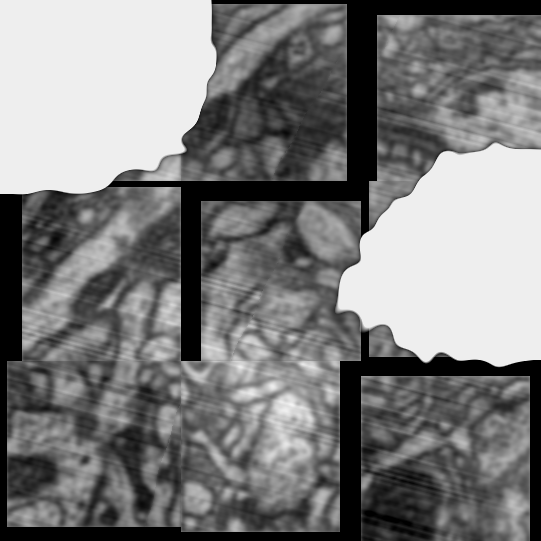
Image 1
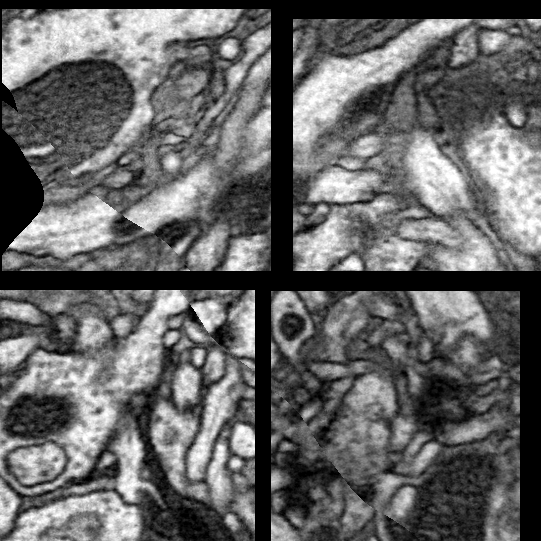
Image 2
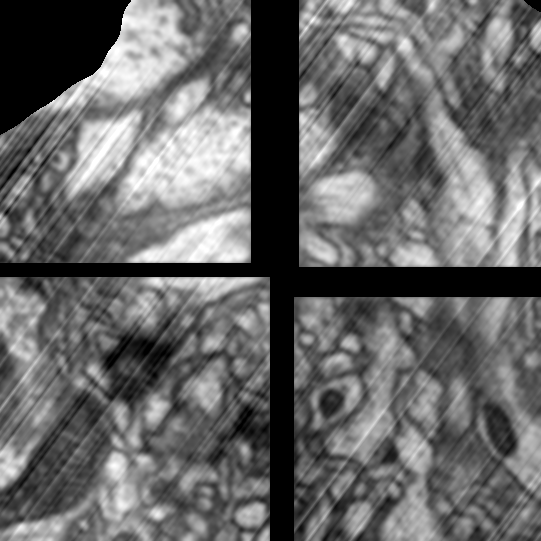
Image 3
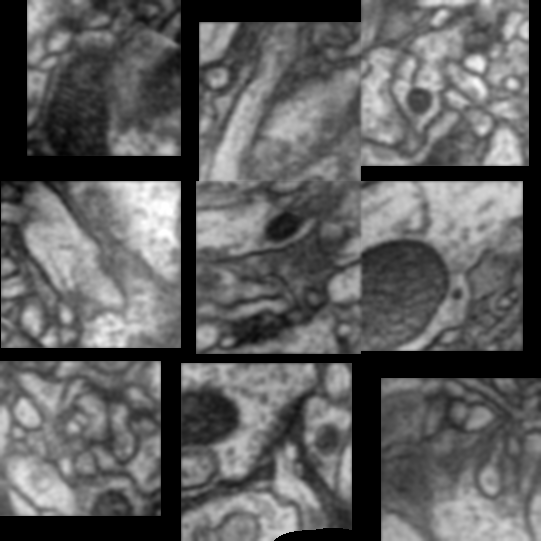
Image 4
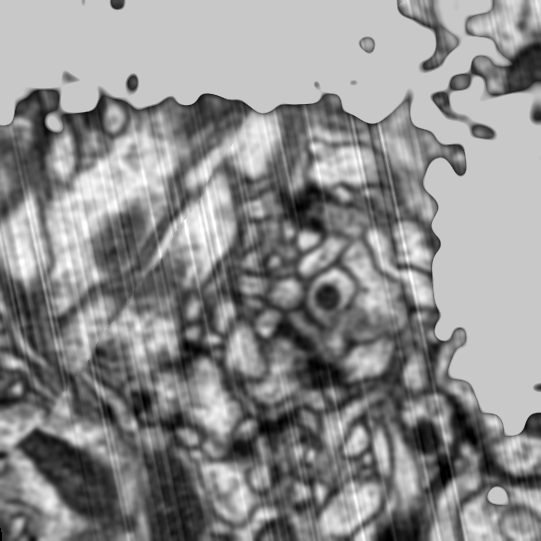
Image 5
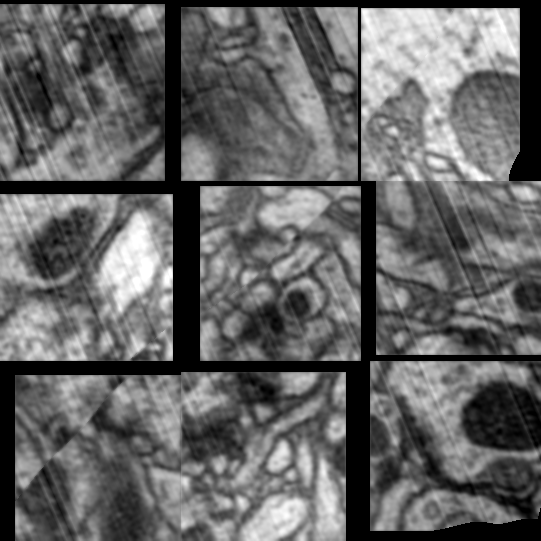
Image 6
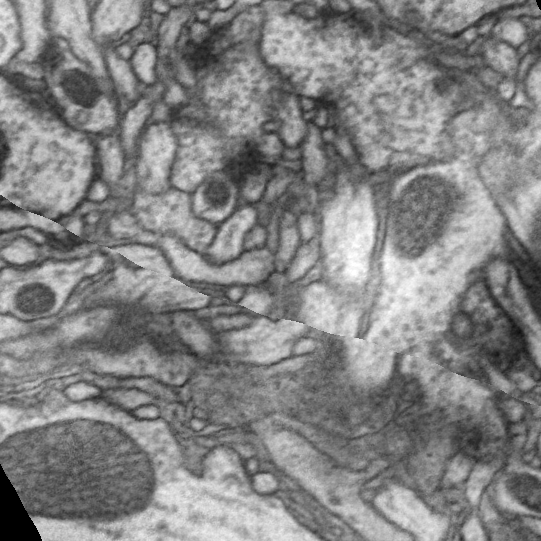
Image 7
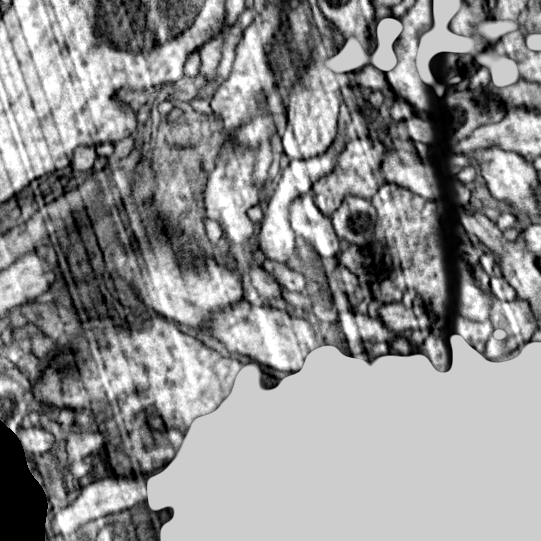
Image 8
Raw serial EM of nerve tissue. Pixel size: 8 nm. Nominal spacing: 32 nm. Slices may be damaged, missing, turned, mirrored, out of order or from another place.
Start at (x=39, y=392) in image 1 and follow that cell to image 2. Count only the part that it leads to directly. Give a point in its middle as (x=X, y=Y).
(x=64, y=327)

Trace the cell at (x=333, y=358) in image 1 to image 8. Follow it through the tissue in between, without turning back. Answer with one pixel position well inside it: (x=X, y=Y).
(x=347, y=281)

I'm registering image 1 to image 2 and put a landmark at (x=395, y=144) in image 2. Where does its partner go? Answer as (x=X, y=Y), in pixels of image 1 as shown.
(x=247, y=153)

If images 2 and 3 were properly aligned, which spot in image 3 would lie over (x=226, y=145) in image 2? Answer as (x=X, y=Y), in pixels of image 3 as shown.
(x=498, y=312)

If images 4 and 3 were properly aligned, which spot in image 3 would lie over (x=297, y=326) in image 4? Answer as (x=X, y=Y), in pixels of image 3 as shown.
(x=437, y=514)

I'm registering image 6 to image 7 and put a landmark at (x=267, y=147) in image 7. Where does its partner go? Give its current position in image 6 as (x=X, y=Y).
(x=234, y=325)

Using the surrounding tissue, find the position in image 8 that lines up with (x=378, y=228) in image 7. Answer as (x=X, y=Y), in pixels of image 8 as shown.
(x=275, y=370)

